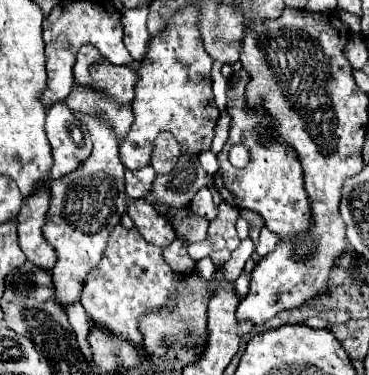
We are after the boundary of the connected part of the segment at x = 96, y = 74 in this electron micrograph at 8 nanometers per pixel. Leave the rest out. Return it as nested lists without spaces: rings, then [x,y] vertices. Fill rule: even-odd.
[[[93,45],[81,47],[73,73],[75,85],[79,87],[101,91],[121,105],[129,105],[133,101],[133,87],[137,83],[135,67],[111,65]]]

